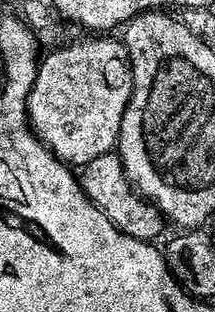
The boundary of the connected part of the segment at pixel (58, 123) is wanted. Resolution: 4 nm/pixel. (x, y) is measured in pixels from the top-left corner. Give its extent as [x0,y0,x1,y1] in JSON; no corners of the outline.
[26,36,132,166]

